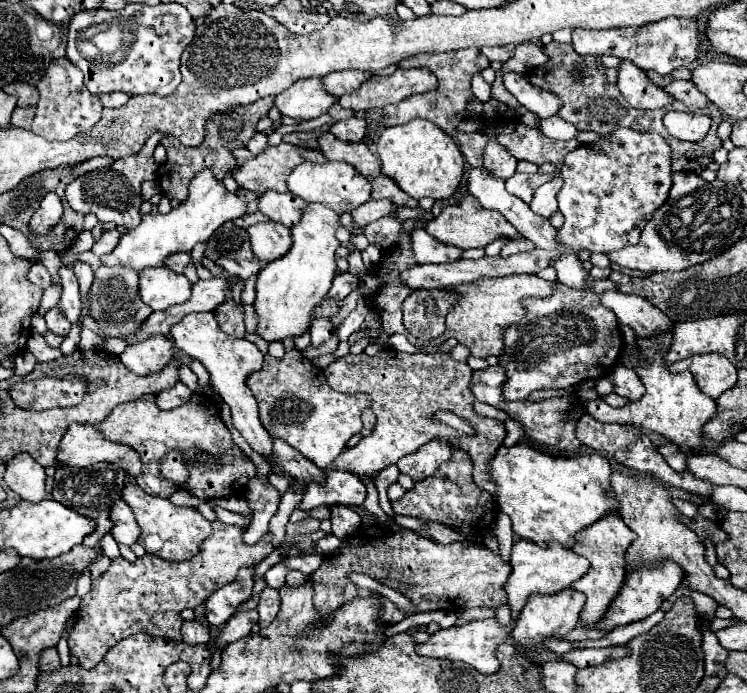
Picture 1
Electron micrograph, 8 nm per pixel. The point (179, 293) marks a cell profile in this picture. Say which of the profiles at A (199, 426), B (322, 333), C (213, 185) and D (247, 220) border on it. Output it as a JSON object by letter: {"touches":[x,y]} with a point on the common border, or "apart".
{"A":"apart","B":"apart","C":{"touches":[152,267]},"D":"apart"}

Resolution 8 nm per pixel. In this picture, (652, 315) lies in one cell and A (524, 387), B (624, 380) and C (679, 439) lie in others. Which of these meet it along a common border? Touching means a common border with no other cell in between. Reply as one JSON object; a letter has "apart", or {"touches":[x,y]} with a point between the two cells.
{"A":{"touches":[609,309]},"B":"apart","C":{"touches":[655,332]}}

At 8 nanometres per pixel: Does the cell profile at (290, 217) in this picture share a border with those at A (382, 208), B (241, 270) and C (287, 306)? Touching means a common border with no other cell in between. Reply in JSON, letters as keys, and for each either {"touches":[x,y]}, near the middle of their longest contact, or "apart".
{"A":"apart","B":"apart","C":{"touches":[300,216]}}

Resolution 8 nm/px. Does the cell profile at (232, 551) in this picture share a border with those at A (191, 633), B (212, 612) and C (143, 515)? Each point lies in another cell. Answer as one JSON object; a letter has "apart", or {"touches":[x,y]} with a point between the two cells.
{"A":{"touches":[180,631]},"B":{"touches":[225,584]},"C":{"touches":[184,559]}}

